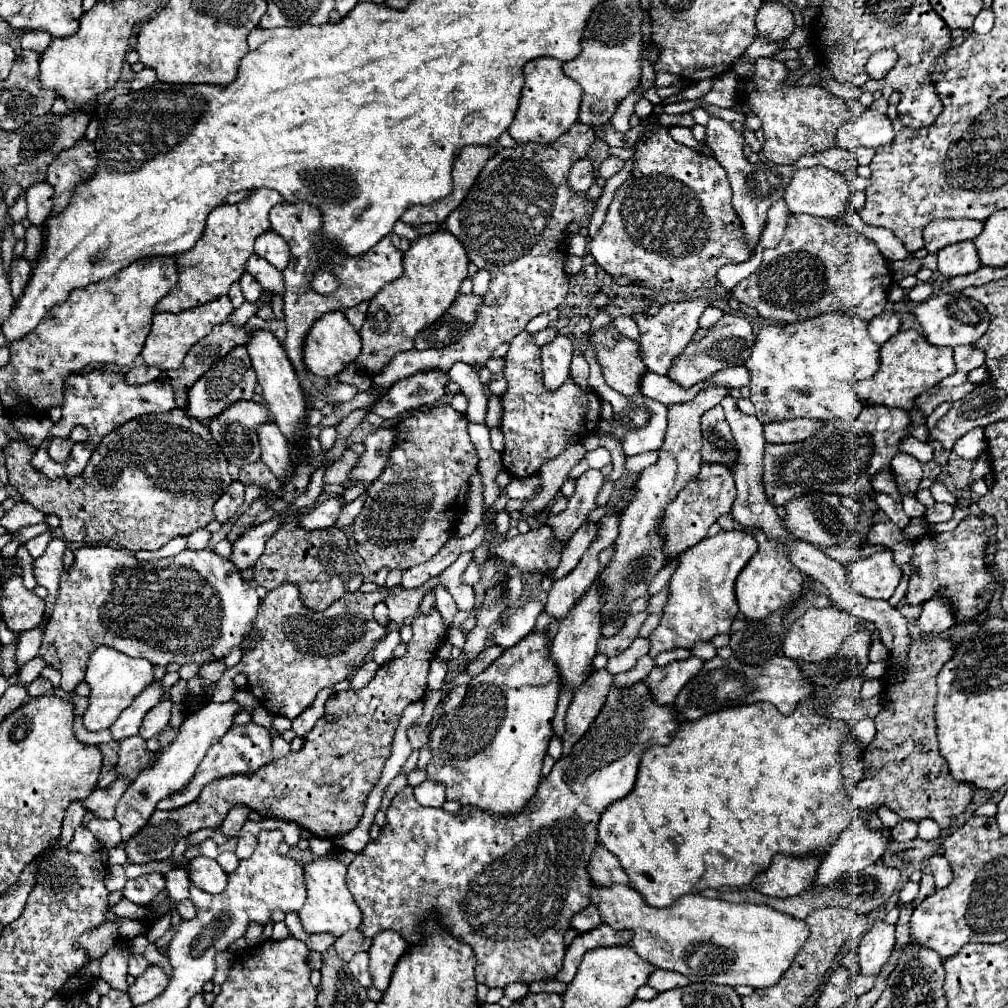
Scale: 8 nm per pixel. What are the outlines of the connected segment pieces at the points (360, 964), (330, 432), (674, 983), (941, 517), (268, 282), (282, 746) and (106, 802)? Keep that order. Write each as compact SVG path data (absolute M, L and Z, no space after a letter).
M356 953L350 961L348 961L348 969L350 973L364 985L370 987L370 975L368 975L368 953Z
M326 427L322 430L321 434L319 435L319 440L323 454L331 449L336 440L336 436L337 432L335 430L335 427Z
M654 969L652 975L648 977L648 985L652 985L658 993L670 991L670 989L676 989L676 987L684 987L688 983L690 981L684 975L672 973L672 971L666 971L666 969Z
M936 503L934 507L928 509L928 519L938 519L938 521L948 521L948 519L952 519L952 505Z
M256 253L250 255L244 271L256 277L256 281L262 285L262 289L272 291L272 293L284 293L284 279L282 271L272 267L266 259L260 259Z
M270 729L270 737L272 737L272 753L276 757L282 757L282 755L286 755L290 751L290 743L286 743L276 729Z
M118 777L106 789L98 787L96 791L92 791L92 795L88 795L88 799L84 799L84 807L88 811L92 811L100 819L112 819L116 803L122 797L122 793L126 791L126 787L128 787L128 779L126 777Z

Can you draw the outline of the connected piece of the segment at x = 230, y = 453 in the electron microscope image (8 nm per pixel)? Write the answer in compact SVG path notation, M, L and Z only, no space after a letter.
M236 401L230 407L224 409L224 413L212 417L206 425L212 433L212 437L216 439L216 443L220 443L220 449L224 451L226 459L238 467L254 463L260 459L260 445L256 439L256 427L264 421L268 421L268 409L262 403L254 403L254 401Z

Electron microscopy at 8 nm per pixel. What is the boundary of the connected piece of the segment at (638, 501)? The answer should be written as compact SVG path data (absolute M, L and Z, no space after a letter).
M712 387L706 391L700 391L692 401L688 403L678 403L668 407L668 431L664 445L660 447L658 461L650 467L646 467L634 481L634 497L628 501L628 505L620 513L620 533L618 539L614 541L612 549L614 555L600 569L598 575L598 585L600 585L600 595L606 599L602 603L602 619L608 623L612 619L616 629L624 627L624 615L628 607L632 605L634 599L648 597L648 585L652 577L664 567L666 563L666 553L664 553L664 543L660 535L664 511L668 503L676 499L682 487L686 487L688 481L696 479L702 467L702 457L700 457L700 447L702 447L702 433L700 433L700 417L704 411L710 407L718 405L722 397L728 395L726 389L722 387Z

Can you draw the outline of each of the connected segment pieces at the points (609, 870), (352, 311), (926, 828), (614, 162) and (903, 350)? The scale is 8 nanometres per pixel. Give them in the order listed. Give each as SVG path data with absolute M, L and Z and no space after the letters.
M602 845L596 847L592 861L588 863L588 871L598 885L630 885L626 871L620 867L620 859L608 853Z
M360 303L360 305L350 307L350 309L344 311L346 319L348 319L356 329L362 327L362 321L364 321L364 315L366 315L366 307L368 307L368 303Z
M924 817L918 821L918 837L920 839L936 839L940 835L940 827L934 819Z
M608 157L606 161L600 163L600 167L598 167L598 177L610 179L610 177L614 177L622 167L624 167L624 161L620 161L618 157Z
M898 331L888 343L880 347L880 369L874 377L856 383L856 393L862 403L880 403L886 407L900 407L906 411L914 409L914 399L924 393L928 387L940 383L944 377L952 375L954 359L950 347L932 347L928 341L916 331Z

